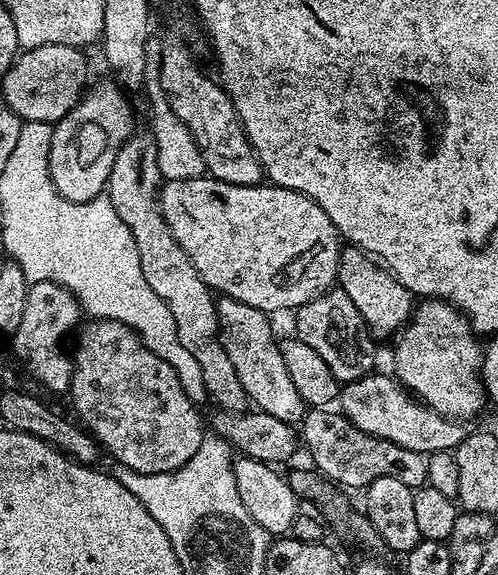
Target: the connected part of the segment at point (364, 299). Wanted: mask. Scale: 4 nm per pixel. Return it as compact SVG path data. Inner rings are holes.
M346 246L342 248L342 253L338 259L338 279L337 287L344 290L344 294L348 294L348 298L352 298L352 306L356 306L356 310L360 310L360 318L364 318L364 322L368 325L371 333L375 337L381 336L393 337L402 331L407 321L410 320L416 307L416 297L413 292L409 292L398 279L394 277L394 273L383 268L373 256L368 256L361 252L359 248Z

